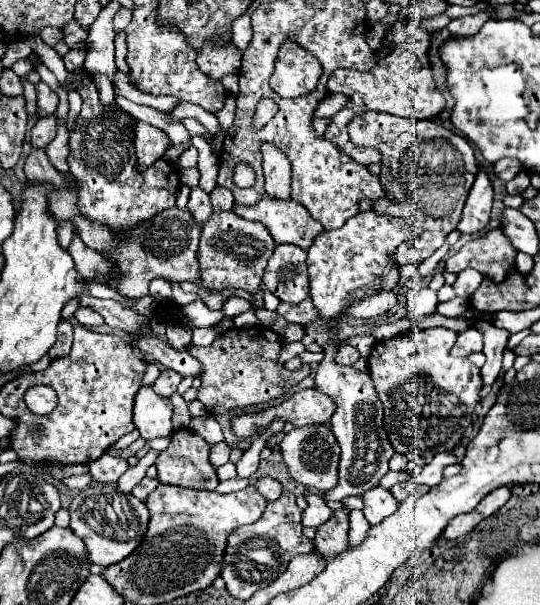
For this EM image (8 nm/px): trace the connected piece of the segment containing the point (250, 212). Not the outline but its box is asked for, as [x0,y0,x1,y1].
[233,194,323,250]

